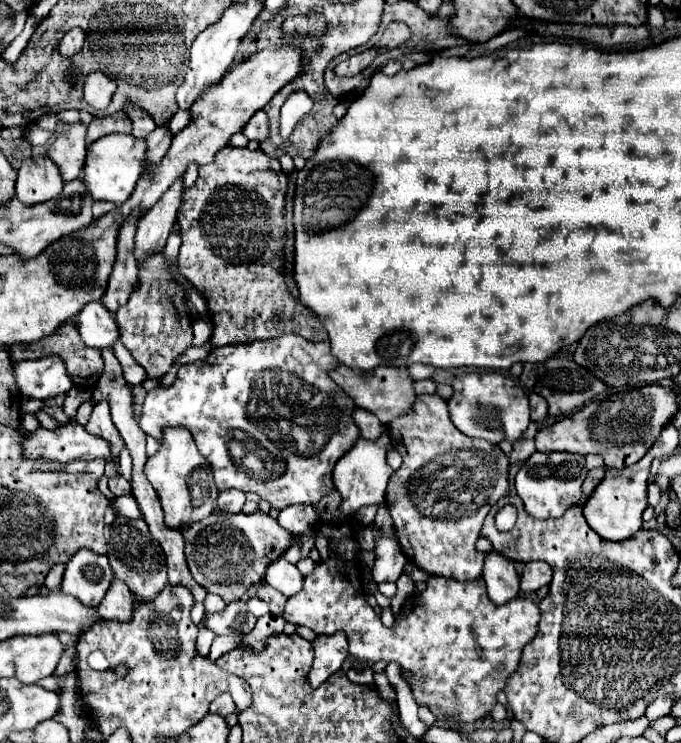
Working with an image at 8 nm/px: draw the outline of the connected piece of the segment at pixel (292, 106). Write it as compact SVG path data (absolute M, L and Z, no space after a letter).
M295 91L287 97L287 101L281 107L281 133L283 137L291 135L295 125L311 111L313 99L305 91Z

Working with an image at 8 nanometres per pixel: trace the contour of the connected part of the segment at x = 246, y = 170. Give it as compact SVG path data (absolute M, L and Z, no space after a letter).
M225 147L217 153L215 161L199 167L199 177L193 187L185 189L183 193L183 203L177 211L177 225L181 233L181 249L179 249L179 273L201 293L201 297L207 303L207 311L213 323L213 335L211 335L211 345L213 347L223 347L223 345L235 345L235 343L251 343L251 341L261 341L261 339L275 339L283 333L297 333L309 341L327 341L327 331L323 329L323 323L315 313L311 313L301 301L289 291L285 285L285 259L283 259L283 247L285 247L285 197L289 189L289 177L281 171L281 165L277 159L267 157L263 151L251 151L251 149L235 149L235 147Z

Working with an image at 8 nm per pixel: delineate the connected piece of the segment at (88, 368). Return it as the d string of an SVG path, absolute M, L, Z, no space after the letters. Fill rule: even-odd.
M69 321L69 325L67 323L61 325L53 335L41 339L39 343L13 345L11 355L15 359L39 359L47 355L59 355L73 381L81 379L81 381L89 381L87 385L93 385L99 379L99 373L103 371L101 351L83 345L79 331L77 329L73 331L73 329L75 329L75 321ZM59 333L65 333L65 335L59 335Z

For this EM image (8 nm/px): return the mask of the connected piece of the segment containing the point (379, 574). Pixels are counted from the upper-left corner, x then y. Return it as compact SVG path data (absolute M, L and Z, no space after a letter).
M377 537L375 539L377 545L375 545L375 567L373 567L373 579L377 583L383 583L383 581L397 581L405 563L407 563L407 557L403 557L403 549L399 549L399 543L395 539L389 539L389 537Z

